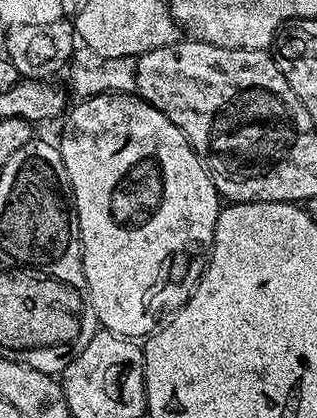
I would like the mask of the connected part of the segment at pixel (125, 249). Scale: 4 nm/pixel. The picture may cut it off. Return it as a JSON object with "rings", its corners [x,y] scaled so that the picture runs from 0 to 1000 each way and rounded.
{"rings":[[[338,222],[246,242],[240,251],[246,254],[233,263],[227,256],[202,285],[208,292],[205,304],[192,311],[186,356],[199,373],[199,392],[211,402],[218,452],[243,507],[249,565],[256,567],[256,629],[274,670],[281,715],[293,730],[293,744],[306,751],[309,773],[328,787],[344,789],[353,799],[382,799],[394,809],[445,813],[511,778],[524,754],[562,742],[596,715],[603,694],[593,682],[584,687],[584,672],[596,663],[603,663],[599,667],[612,663],[615,648],[637,634],[640,620],[669,591],[678,536],[703,490],[703,476],[688,464],[656,407],[647,404],[628,373],[603,354],[596,337],[577,325],[577,316],[565,306],[552,306],[552,297],[539,297],[539,287],[527,287],[527,278],[514,278],[514,268],[502,268],[476,249],[454,244],[448,234],[435,234],[416,222]]]}

